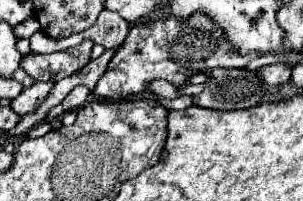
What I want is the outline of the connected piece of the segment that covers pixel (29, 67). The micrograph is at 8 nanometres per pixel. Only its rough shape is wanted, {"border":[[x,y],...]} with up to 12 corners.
{"border":[[92,45],[30,53],[20,67],[36,81],[58,81],[90,61]]}

